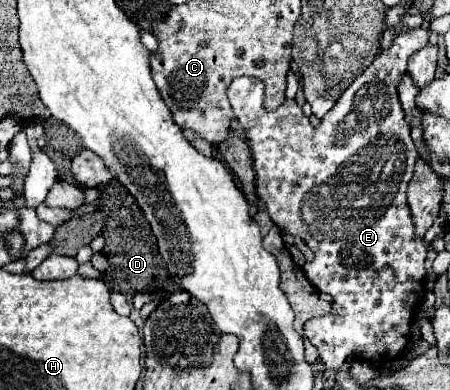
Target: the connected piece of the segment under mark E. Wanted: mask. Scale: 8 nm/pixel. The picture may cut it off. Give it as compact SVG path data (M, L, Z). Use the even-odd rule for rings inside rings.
M419 28L397 36L391 48L381 52L339 96L317 128L311 126L295 100L285 100L277 110L267 110L263 106L263 82L257 78L235 78L227 90L235 118L243 126L251 146L257 196L265 202L271 222L279 230L301 238L311 248L315 260L305 264L303 272L319 292L327 292L333 298L333 312L329 316L305 324L305 336L319 350L321 362L333 370L339 370L349 356L363 360L397 358L407 344L411 316L423 298L425 254L431 246L425 246L415 236L405 200L417 150L397 98L397 84L405 74L409 56L427 44L430 33L429 29Z

